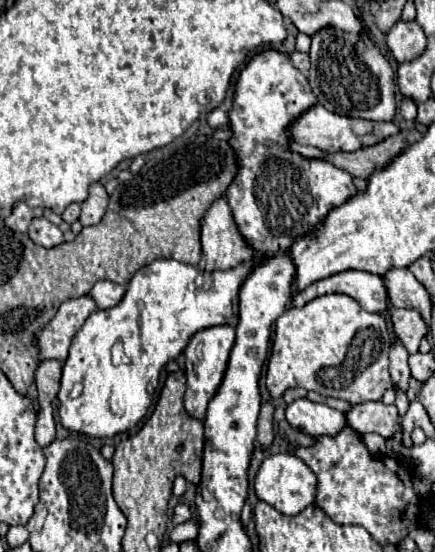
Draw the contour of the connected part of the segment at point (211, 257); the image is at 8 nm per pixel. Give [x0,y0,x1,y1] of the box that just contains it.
[201,197,253,273]

